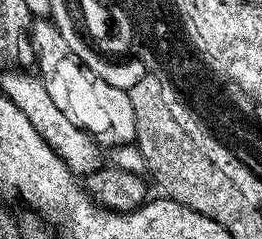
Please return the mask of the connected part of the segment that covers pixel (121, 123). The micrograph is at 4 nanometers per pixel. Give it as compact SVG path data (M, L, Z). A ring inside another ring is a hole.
M38 19L30 30L30 43L33 56L38 57L40 79L51 97L52 103L76 123L84 132L89 133L99 146L117 147L128 145L136 135L136 119L132 111L130 94L120 87L112 87L112 83L104 83L92 71L88 71L79 61L70 56L68 43L64 43L64 35L49 19Z

